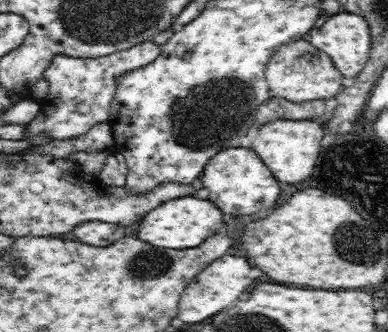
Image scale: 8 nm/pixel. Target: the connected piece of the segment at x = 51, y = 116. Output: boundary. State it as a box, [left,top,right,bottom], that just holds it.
[23,41,161,140]

